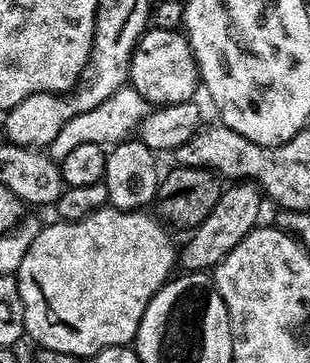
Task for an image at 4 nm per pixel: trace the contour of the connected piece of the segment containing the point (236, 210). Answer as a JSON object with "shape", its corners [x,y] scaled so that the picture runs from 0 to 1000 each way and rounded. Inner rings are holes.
{"shape":[[[758,501],[723,515],[719,532],[700,545],[700,567],[674,579],[674,601],[648,609],[639,628],[613,642],[603,675],[574,686],[574,736],[594,752],[687,744],[742,700],[752,678],[774,672],[816,631],[839,625],[835,592],[848,584],[848,562],[855,543],[819,501]]]}

